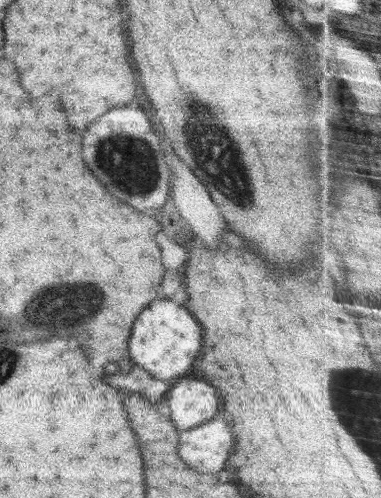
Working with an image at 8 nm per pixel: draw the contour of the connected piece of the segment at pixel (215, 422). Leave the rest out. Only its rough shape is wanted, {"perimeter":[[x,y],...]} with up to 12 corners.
{"perimeter":[[217,415],[179,432],[178,455],[198,472],[218,472],[235,437]]}

